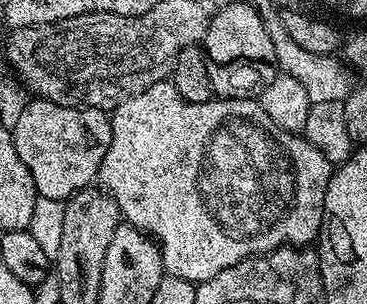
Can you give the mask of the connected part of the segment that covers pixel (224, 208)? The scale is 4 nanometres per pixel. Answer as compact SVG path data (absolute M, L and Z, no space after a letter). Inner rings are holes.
M171 81L151 85L151 89L143 89L143 93L135 93L135 97L127 97L111 112L111 145L107 145L107 157L103 157L103 165L99 172L99 183L113 196L121 210L122 220L130 227L138 227L146 235L152 237L161 248L161 260L166 272L175 277L183 277L195 285L215 277L215 273L223 273L223 269L231 269L231 265L239 265L239 261L250 255L266 255L280 247L307 247L322 234L325 222L325 198L329 178L334 168L300 134L284 131L261 108L256 98L235 99L232 97L214 97L202 103L188 103L175 89Z

